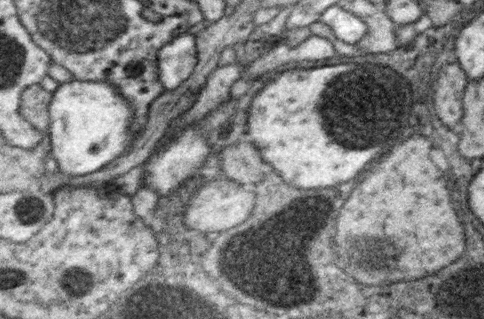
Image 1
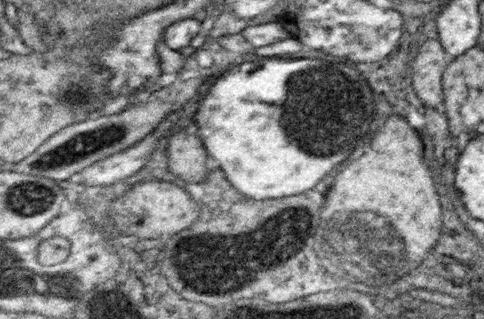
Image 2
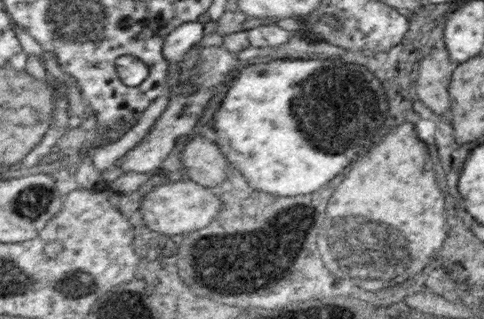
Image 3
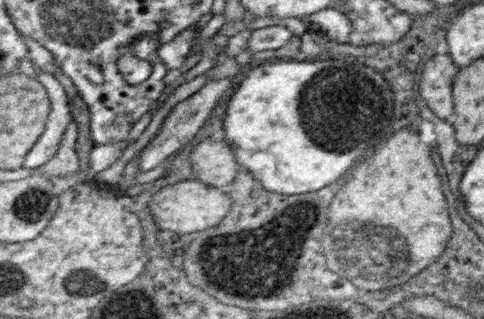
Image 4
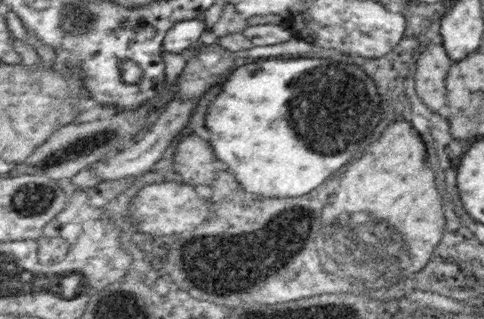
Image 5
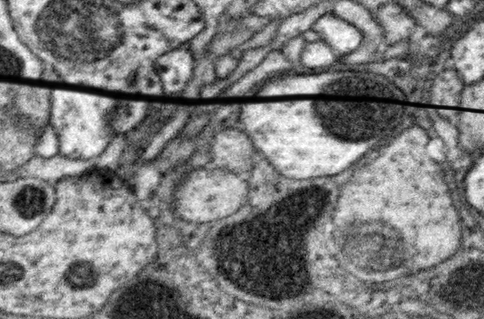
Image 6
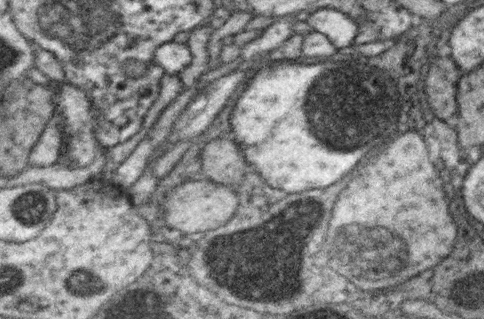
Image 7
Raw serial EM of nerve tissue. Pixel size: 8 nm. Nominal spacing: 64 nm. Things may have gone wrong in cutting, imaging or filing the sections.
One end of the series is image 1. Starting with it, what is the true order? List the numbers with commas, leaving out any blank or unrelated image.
1, 6, 7, 4, 3, 5, 2

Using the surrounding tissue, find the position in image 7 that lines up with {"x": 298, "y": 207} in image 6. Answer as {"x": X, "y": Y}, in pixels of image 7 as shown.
{"x": 297, "y": 217}

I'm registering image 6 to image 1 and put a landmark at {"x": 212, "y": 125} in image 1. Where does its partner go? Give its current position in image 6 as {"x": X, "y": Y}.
{"x": 213, "y": 114}

